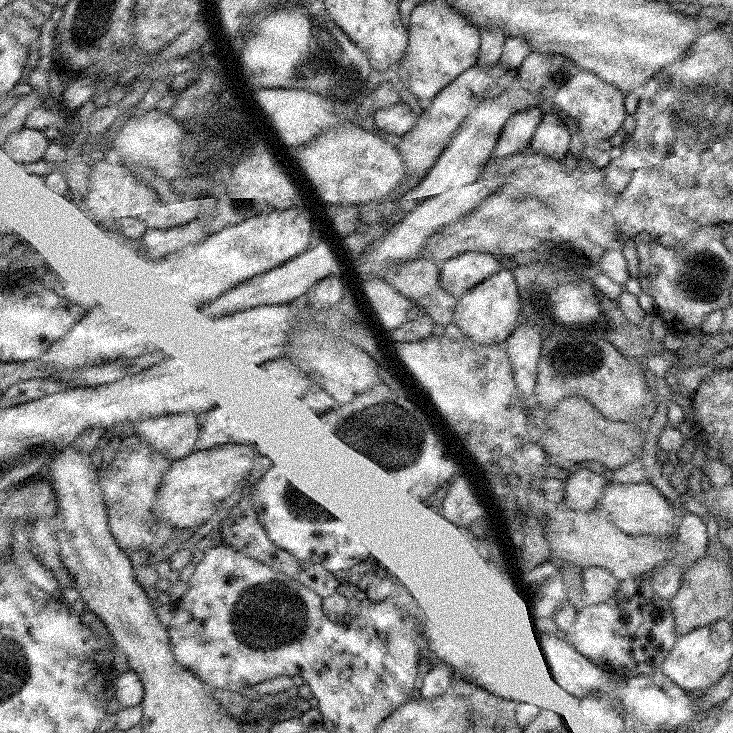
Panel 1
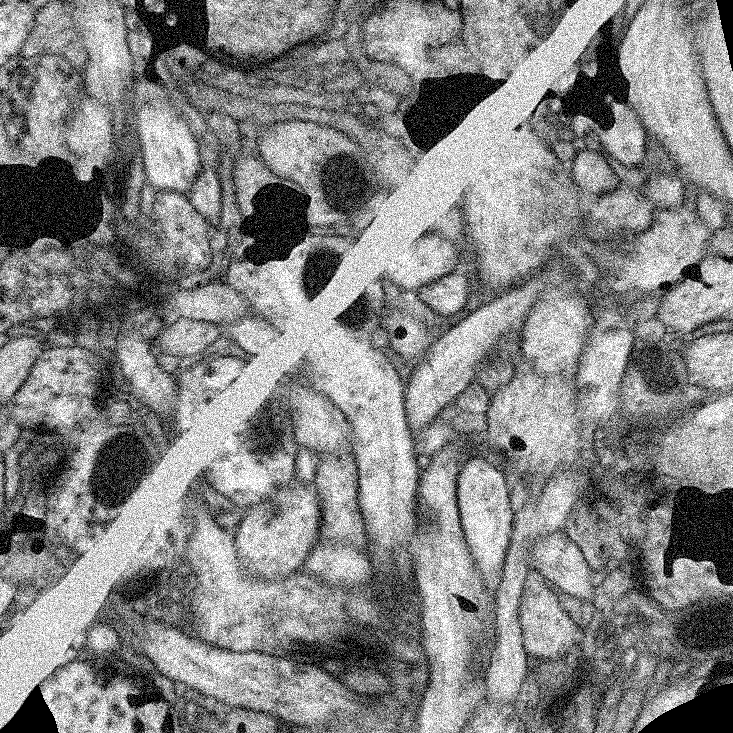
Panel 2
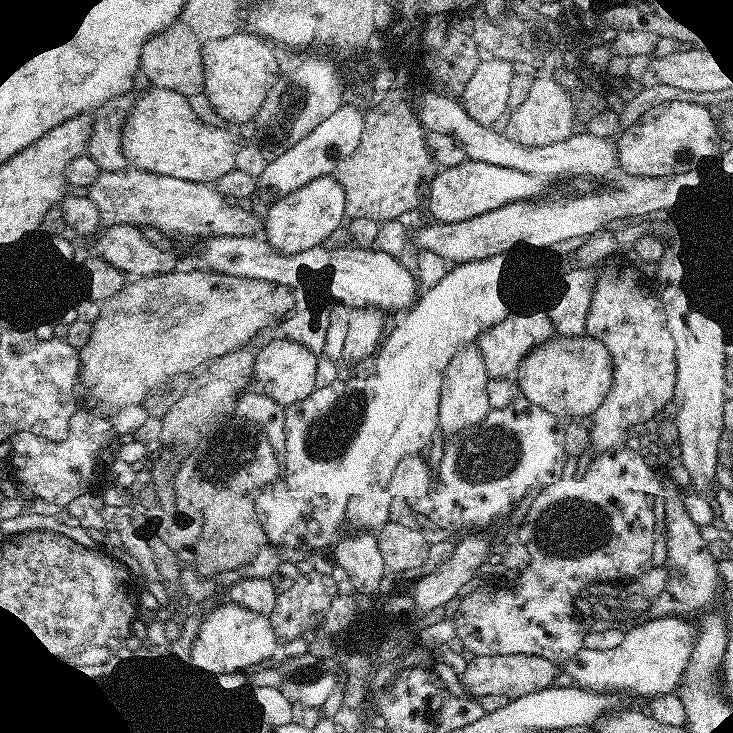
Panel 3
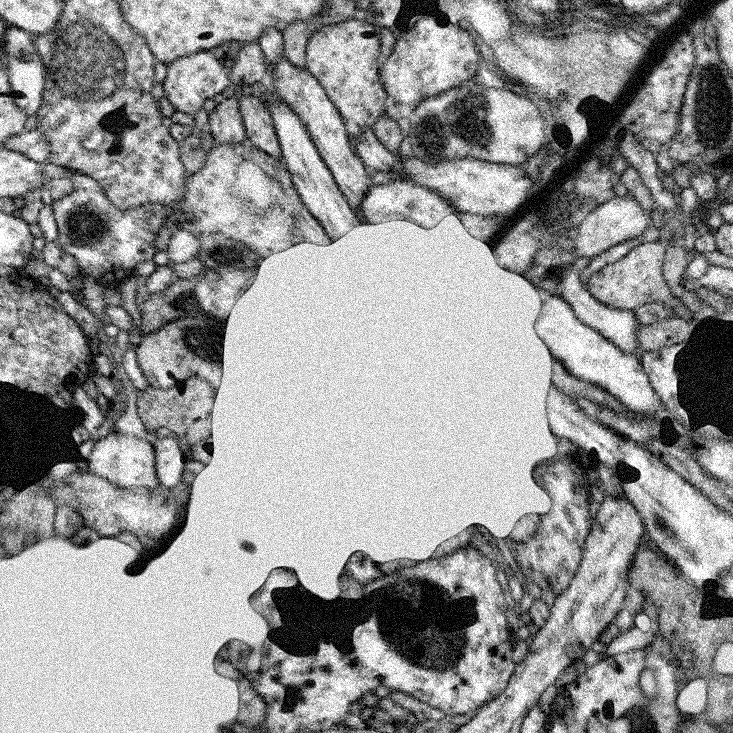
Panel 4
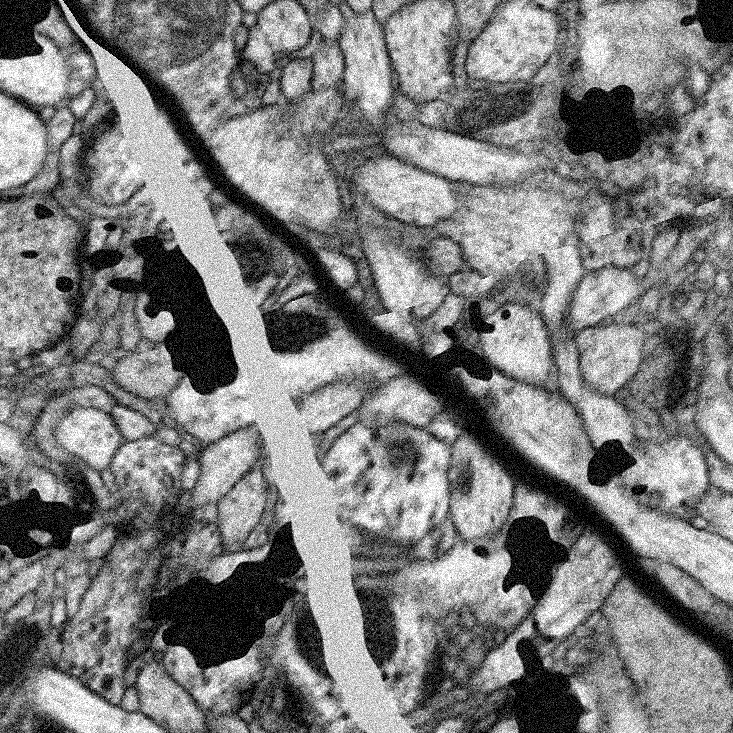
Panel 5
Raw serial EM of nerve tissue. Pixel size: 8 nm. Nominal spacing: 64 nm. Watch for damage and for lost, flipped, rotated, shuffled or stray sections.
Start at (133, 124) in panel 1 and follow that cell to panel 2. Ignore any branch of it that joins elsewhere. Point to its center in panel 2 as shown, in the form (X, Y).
(564, 562)

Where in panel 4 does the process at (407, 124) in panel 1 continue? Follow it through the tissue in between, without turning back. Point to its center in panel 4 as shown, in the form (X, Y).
(373, 155)

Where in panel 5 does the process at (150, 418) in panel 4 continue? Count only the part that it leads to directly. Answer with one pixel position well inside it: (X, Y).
(149, 374)

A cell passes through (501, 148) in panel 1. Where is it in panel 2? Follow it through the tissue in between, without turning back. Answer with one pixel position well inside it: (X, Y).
(623, 209)

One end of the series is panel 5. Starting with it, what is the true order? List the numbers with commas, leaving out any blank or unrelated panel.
5, 2, 3, 4, 1

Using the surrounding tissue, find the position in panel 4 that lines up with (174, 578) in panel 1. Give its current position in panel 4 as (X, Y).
(518, 606)

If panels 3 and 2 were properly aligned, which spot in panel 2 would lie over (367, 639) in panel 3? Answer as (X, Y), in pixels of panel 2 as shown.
(122, 279)

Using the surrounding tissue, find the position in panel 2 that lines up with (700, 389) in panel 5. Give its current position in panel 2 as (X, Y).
(564, 723)

